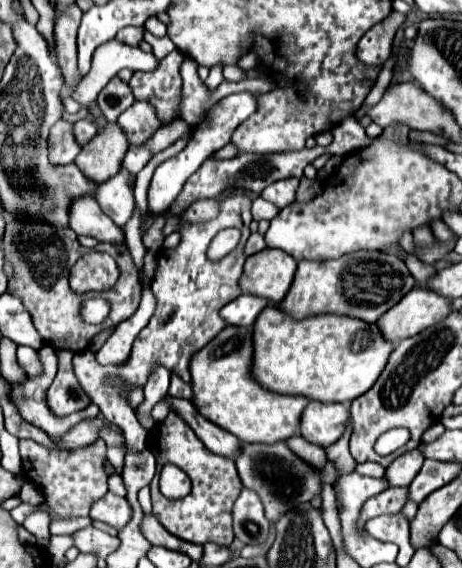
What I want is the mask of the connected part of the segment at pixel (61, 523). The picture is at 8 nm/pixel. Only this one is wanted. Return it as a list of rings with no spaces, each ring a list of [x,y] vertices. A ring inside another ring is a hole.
[[[80,517],[80,519],[58,519],[52,521],[52,535],[72,535],[78,529],[84,529],[92,525],[90,517]]]

